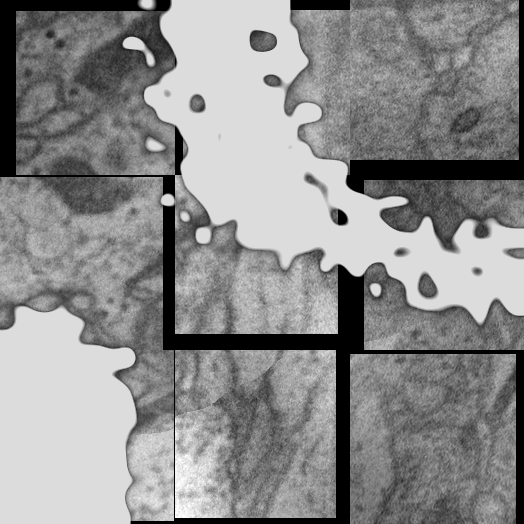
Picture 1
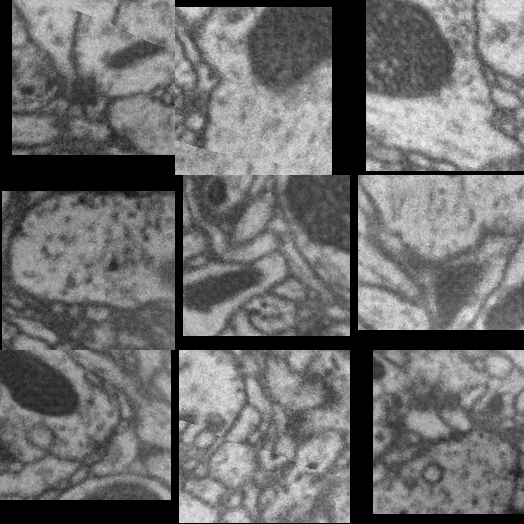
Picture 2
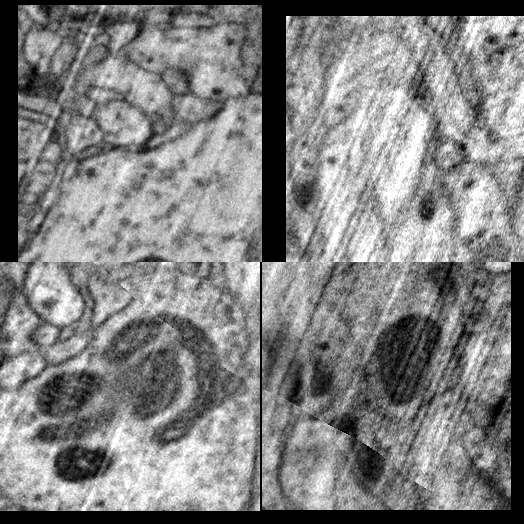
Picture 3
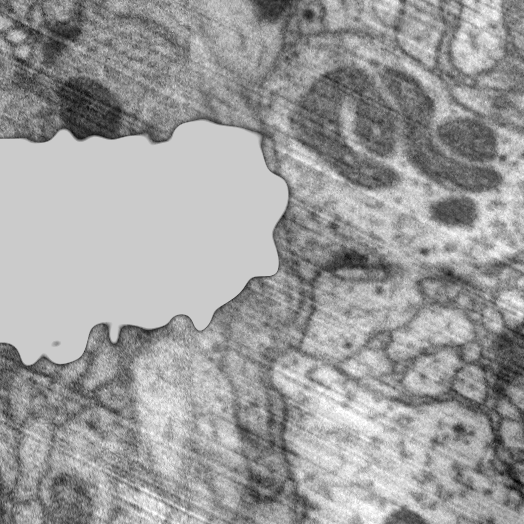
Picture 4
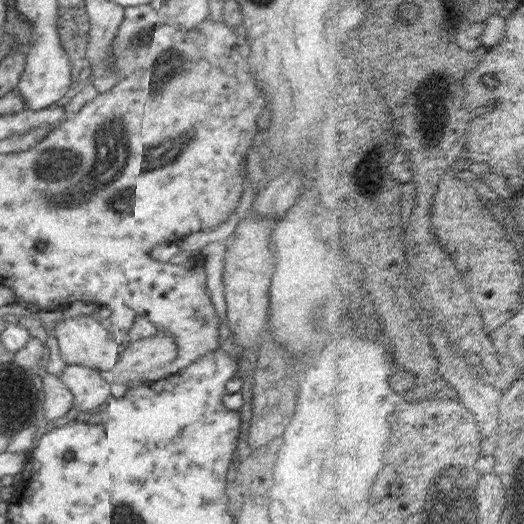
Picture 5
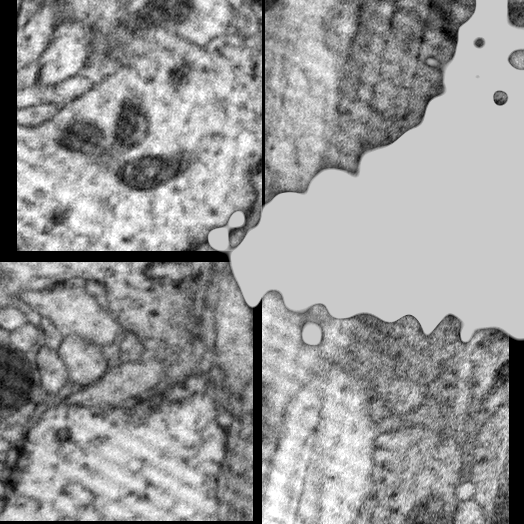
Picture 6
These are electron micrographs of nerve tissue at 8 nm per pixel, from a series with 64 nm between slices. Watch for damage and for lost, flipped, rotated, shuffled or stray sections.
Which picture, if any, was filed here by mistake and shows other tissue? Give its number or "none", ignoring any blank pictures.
2

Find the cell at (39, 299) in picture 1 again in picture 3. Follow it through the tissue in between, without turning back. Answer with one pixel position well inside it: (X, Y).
(147, 91)

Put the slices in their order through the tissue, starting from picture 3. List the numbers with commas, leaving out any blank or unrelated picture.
3, 4, 5, 6, 1

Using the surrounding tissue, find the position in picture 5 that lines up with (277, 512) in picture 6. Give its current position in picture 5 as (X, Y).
(294, 488)

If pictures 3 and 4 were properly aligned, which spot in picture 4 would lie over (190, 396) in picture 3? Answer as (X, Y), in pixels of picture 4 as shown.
(344, 141)

